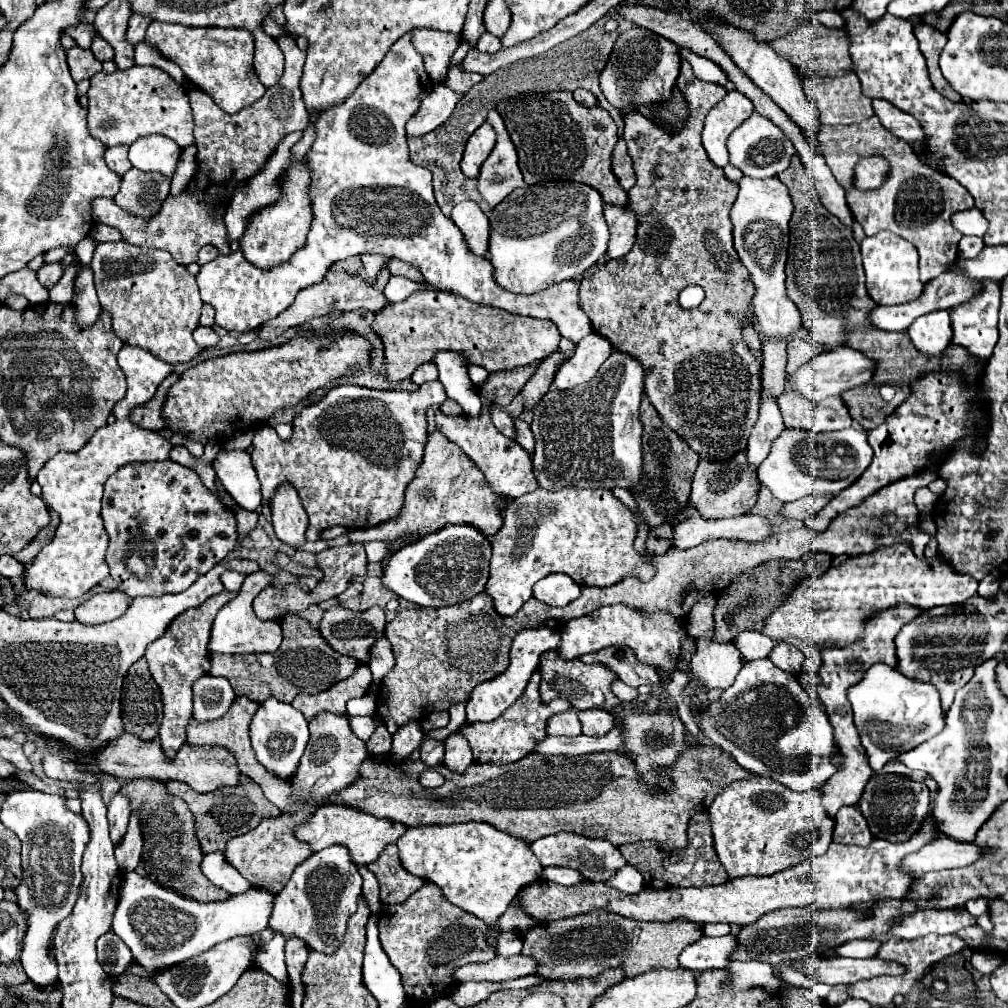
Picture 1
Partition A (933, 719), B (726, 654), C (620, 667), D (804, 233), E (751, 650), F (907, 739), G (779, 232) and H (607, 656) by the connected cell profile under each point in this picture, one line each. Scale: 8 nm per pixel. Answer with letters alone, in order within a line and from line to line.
A F
B
C H
D
E
G

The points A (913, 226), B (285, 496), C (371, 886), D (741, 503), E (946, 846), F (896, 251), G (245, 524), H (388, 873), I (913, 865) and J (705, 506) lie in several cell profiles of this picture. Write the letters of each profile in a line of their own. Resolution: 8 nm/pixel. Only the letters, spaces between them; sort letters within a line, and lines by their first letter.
A
B
C
D J
E I
F
G
H

